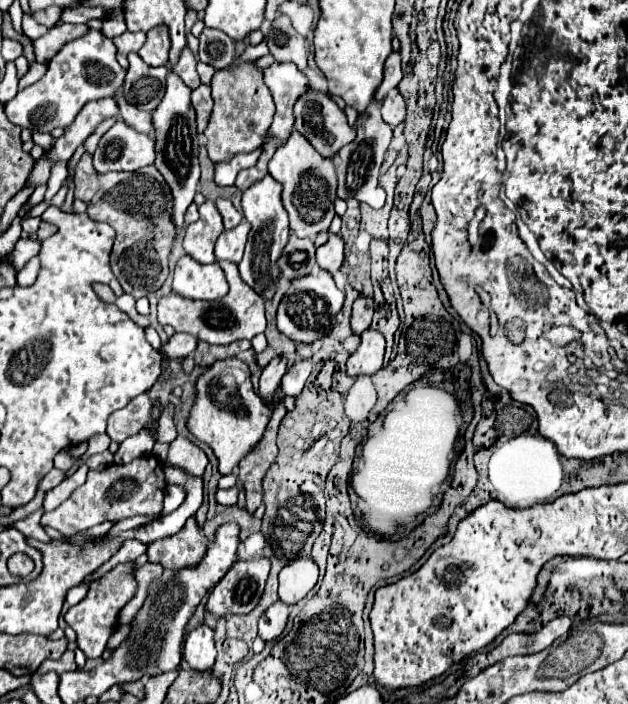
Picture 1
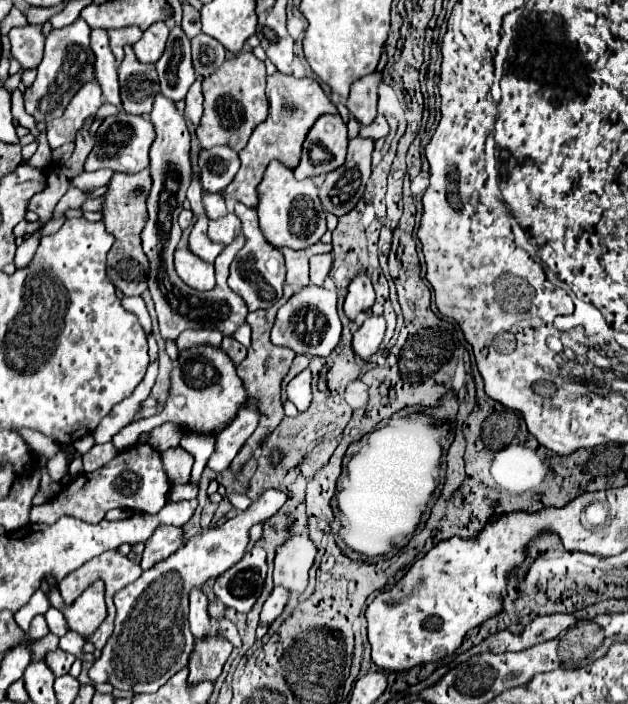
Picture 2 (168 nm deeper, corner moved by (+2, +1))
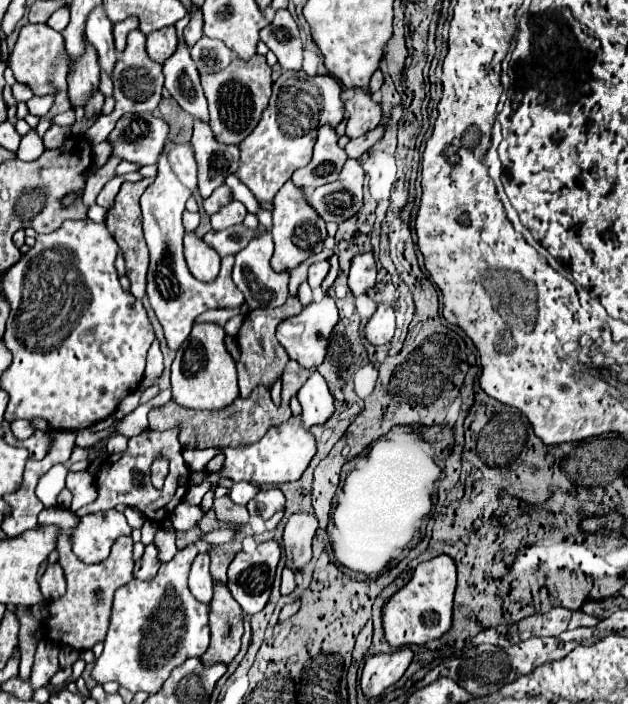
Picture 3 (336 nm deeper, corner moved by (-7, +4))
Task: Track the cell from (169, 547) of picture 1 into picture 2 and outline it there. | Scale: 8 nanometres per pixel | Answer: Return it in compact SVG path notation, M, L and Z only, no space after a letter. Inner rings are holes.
M159 526L145 544L141 568L147 570L157 562L169 558L171 554L175 554L175 550L179 550L179 546L183 546L183 528Z

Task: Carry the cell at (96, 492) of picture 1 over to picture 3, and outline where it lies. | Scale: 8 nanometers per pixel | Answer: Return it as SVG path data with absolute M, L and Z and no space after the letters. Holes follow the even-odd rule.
M146 429L140 435L128 439L128 449L120 453L118 461L114 461L108 467L106 475L96 477L96 485L98 485L96 501L78 509L76 515L82 517L88 513L96 513L96 511L108 511L122 503L128 507L136 507L150 521L164 521L166 515L170 517L174 507L184 501L184 495L190 487L190 469L186 467L182 459L182 449L178 443L178 429L168 429L168 431ZM156 455L164 455L170 461L170 473L162 489L154 489L150 483L150 465L156 459Z

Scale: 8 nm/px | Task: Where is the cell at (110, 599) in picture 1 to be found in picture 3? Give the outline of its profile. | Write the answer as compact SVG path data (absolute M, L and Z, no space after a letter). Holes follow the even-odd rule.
M48 565L42 579L40 579L40 589L44 599L56 599L58 595L62 595L66 591L66 581L62 575L62 567L56 565Z

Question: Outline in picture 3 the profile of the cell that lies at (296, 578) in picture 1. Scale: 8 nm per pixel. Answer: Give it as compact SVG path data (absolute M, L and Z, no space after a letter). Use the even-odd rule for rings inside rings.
M294 513L284 527L286 565L300 571L312 559L312 539L318 529L314 513Z

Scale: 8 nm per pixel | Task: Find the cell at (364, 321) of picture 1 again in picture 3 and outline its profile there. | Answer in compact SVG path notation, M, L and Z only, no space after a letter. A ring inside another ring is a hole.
M360 253L352 257L350 263L350 275L348 275L348 287L354 295L360 295L368 289L372 289L376 283L376 261L372 253Z

